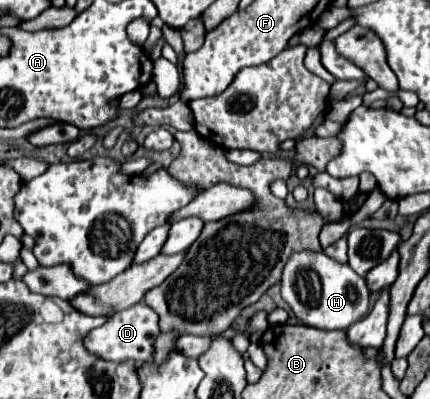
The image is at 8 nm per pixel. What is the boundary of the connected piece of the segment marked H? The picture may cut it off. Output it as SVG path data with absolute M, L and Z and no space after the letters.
M298 251L288 257L282 279L280 295L290 305L294 315L302 323L318 329L348 329L352 323L368 313L368 291L364 291L364 279L350 269L348 263L330 259L324 251Z

